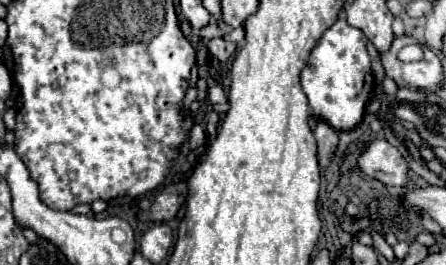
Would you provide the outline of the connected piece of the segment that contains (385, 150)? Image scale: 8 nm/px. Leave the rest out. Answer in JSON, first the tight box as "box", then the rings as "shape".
{"box":[358,139,408,187],"shape":[[[372,139],[358,155],[358,169],[390,187],[404,187],[408,183],[408,163],[396,147],[386,139]]]}

